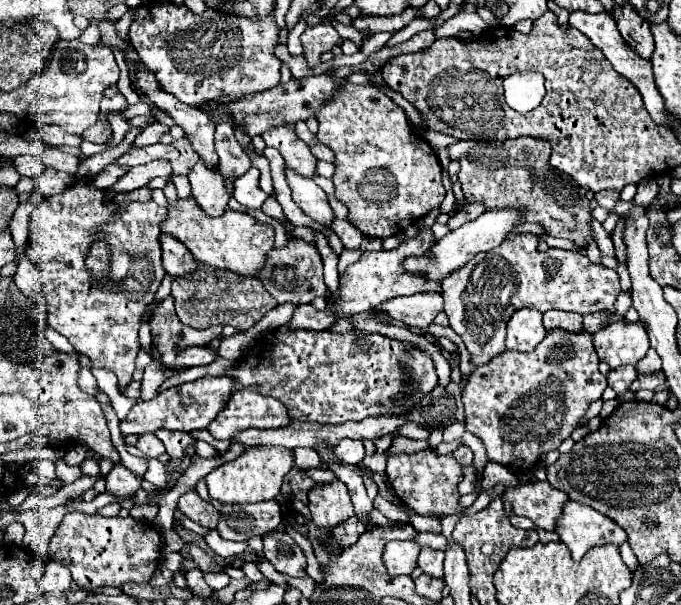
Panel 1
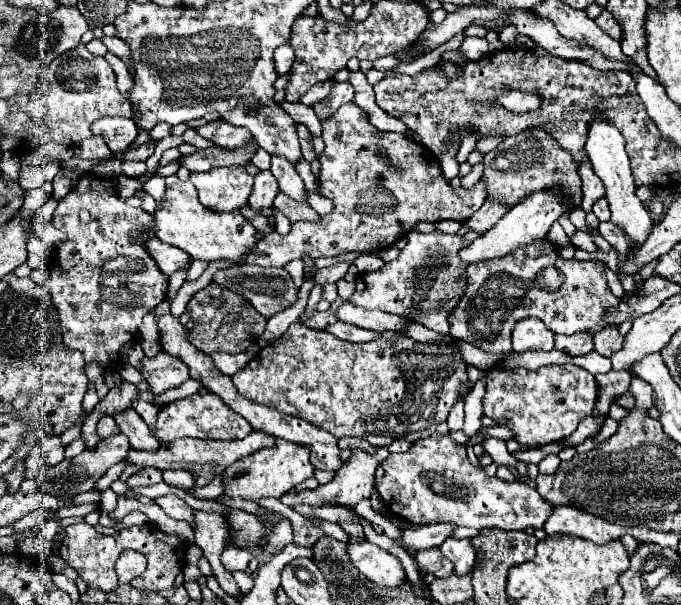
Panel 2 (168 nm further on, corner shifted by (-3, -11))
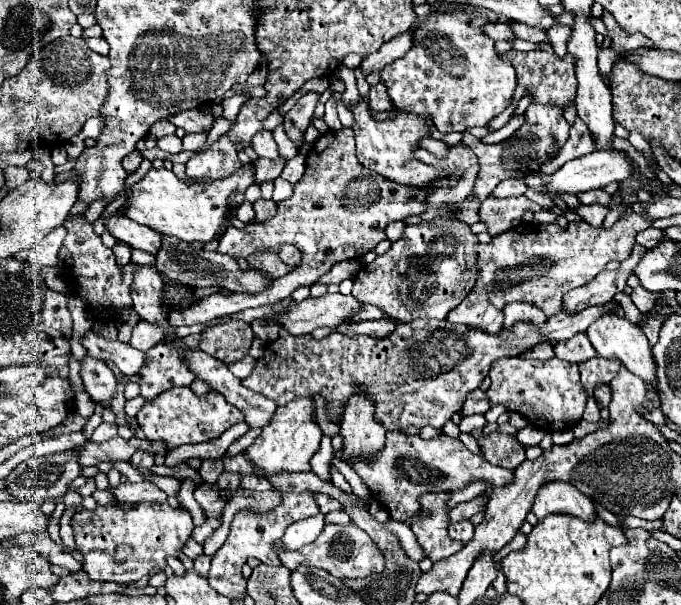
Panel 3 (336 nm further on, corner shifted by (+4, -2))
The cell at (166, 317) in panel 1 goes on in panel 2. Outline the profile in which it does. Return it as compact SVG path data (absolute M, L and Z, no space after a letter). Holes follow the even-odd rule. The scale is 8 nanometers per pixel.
M213 352L211 354L215 368L219 368L223 374L233 376L235 372L239 372L239 368L245 368L249 364L249 356L247 354L223 354L223 352Z

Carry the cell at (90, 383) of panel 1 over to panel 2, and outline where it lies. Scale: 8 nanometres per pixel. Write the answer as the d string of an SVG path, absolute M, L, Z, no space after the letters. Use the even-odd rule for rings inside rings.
M103 416L99 422L97 422L97 434L101 438L109 438L113 434L117 434L117 424L111 416Z

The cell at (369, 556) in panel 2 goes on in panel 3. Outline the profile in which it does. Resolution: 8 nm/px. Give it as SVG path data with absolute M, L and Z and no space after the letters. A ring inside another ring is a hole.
M354 523L350 525L326 525L324 531L318 535L316 543L304 545L298 551L282 551L280 541L276 541L276 551L284 567L290 571L298 565L312 565L328 571L334 577L368 577L372 573L382 573L384 571L384 555L380 549L372 543L366 531L360 531Z

